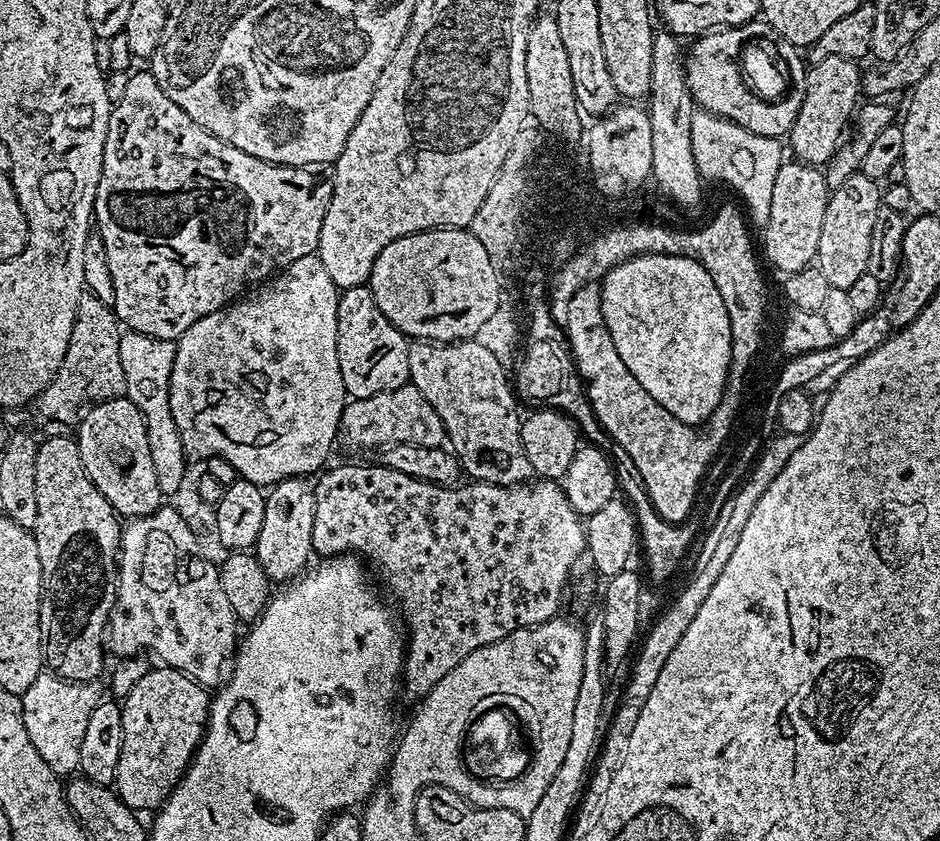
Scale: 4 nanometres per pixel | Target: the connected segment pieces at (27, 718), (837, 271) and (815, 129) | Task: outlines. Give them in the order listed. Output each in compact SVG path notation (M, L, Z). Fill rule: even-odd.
M41 672L24 693L21 693L20 717L35 748L56 775L66 776L79 767L82 737L90 714L102 699L99 683L68 680L53 672Z
M859 172L848 178L842 186L833 189L829 195L821 232L821 249L818 262L824 273L830 277L833 287L847 291L847 288L852 286L858 278L867 275L869 271L870 260L874 258L876 235L882 208L882 188L880 192L880 187L881 185L877 181L872 180L863 172Z
M827 54L819 57L821 60L816 65L809 67L806 72L806 79L803 81L804 96L799 97L800 109L798 114L792 117L790 131L787 133L786 139L792 143L791 154L797 161L803 164L813 166L824 166L828 160L835 154L836 149L842 143L840 135L844 132L844 127L849 127L850 121L853 119L854 113L858 108L858 99L856 95L862 92L862 68L855 60L847 60L841 56L829 56Z

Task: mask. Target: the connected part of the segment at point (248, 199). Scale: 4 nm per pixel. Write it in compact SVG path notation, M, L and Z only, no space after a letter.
M144 70L136 73L133 71L129 75L125 89L120 96L115 97L106 130L104 169L100 172L99 186L99 191L106 201L106 215L100 220L102 222L98 228L98 235L103 240L106 262L109 264L110 277L113 278L114 308L121 317L160 315L199 318L224 307L233 298L239 297L249 286L271 277L277 270L287 268L298 258L309 255L319 245L322 222L328 209L328 199L332 197L330 176L329 173L324 173L327 171L323 167L272 164L268 160L254 158L238 150L238 146L228 144L213 132L209 132L175 95L172 97L167 94L172 95L166 91L165 85L157 82L151 71Z

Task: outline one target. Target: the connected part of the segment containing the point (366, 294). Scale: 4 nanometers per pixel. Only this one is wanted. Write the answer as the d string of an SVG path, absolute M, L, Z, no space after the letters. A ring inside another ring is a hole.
M360 282L353 288L343 289L338 302L338 366L342 370L342 382L345 389L352 394L368 394L373 390L383 389L385 386L395 385L397 382L408 380L408 346L409 337L378 310L378 302L374 302L374 294L367 283Z

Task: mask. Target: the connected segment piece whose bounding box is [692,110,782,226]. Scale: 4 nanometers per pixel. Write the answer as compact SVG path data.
M703 110L692 112L692 149L696 155L696 164L705 177L713 176L714 179L737 188L744 195L753 225L764 226L770 218L774 180L782 163L780 144L775 138L777 139L775 135L761 134L751 128L743 128L733 120L713 116L710 112Z

